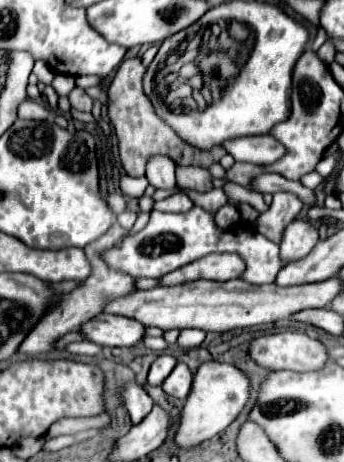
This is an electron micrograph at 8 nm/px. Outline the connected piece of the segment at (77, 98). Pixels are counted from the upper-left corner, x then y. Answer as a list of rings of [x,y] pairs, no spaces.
[[[74,87],[70,91],[68,99],[70,99],[72,107],[78,109],[78,111],[92,111],[92,107],[94,107],[94,99],[84,89],[80,89],[80,87]]]

